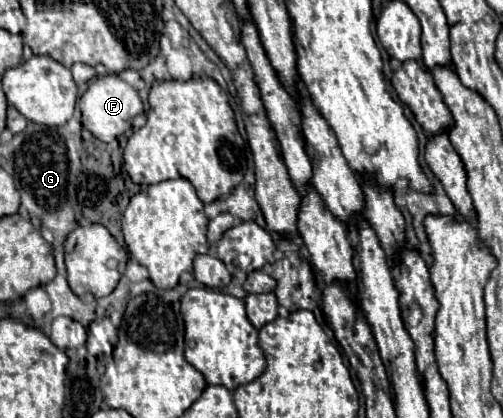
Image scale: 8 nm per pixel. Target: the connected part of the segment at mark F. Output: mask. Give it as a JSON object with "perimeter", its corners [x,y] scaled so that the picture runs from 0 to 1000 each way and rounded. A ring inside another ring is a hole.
{"perimeter":[[[211,179],[211,184],[195,184],[195,189],[179,194],[179,208],[155,237],[155,251],[163,266],[167,309],[175,309],[191,333],[199,333],[207,342],[227,337],[247,313],[254,313],[262,304],[262,285],[286,266],[270,213],[262,213],[254,199],[247,199],[235,179]]]}

